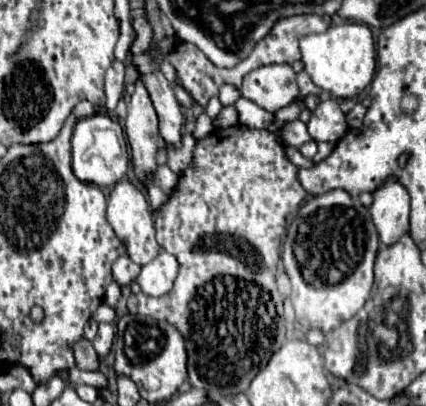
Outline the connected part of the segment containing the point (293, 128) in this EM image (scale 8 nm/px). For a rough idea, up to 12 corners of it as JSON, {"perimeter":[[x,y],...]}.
{"perimeter":[[298,119],[286,123],[282,137],[288,145],[312,141],[306,125]]}

